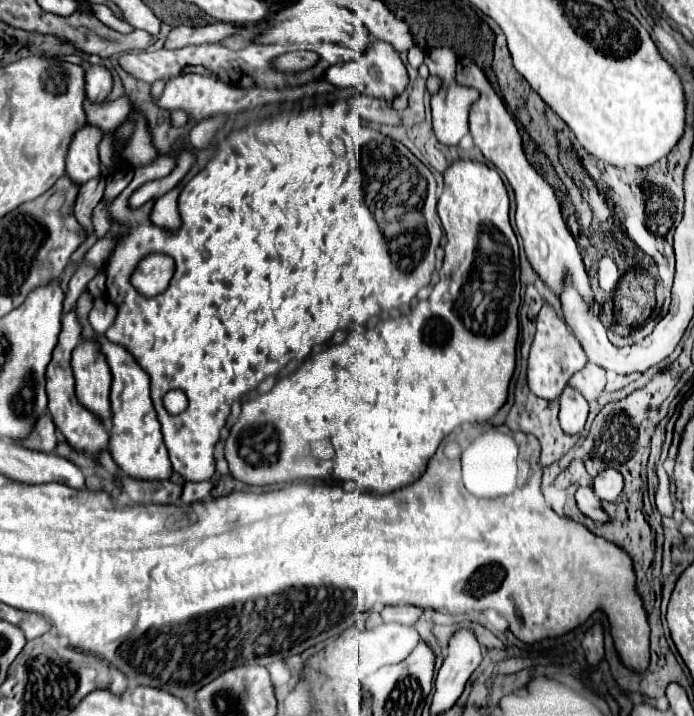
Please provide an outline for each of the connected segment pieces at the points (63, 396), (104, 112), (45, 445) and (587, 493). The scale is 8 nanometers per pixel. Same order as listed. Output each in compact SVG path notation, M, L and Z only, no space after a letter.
M74 312L64 314L62 332L60 332L58 344L56 344L54 352L52 352L52 360L50 360L48 368L46 368L48 410L52 414L52 420L54 420L56 428L62 432L62 436L70 444L70 448L76 450L76 452L86 452L94 460L98 460L100 452L108 448L110 436L108 436L106 426L100 420L96 420L96 416L90 414L90 410L86 410L74 396L74 376L72 376L72 368L70 368L70 356L72 356L72 350L74 350L74 342L80 340L80 332L82 332L82 326L80 326L76 314Z
M126 96L104 102L90 102L86 98L86 122L98 126L104 132L118 128L126 120L128 112L130 112L130 100Z
M40 416L30 432L30 436L18 440L16 444L28 448L28 450L38 450L38 452L54 452L56 448L56 428L48 416Z
M578 488L576 490L576 502L578 502L578 508L588 518L592 518L596 524L610 522L610 516L606 516L606 512L602 510L602 502L596 498L592 488Z

